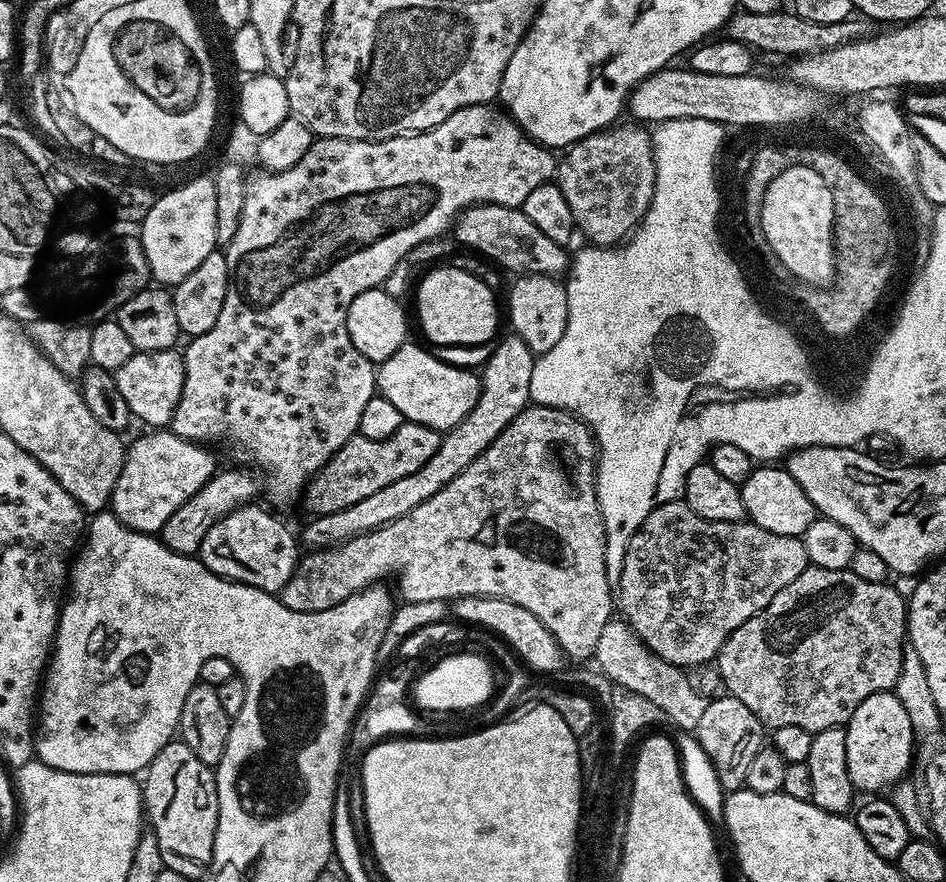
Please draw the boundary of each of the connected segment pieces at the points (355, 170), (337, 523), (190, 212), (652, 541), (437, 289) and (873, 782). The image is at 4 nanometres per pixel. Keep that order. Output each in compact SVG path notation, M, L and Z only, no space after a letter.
M471 104L462 110L458 110L454 114L450 114L450 118L446 118L446 122L442 122L438 126L434 126L425 132L414 132L407 136L395 136L389 140L347 140L346 138L330 138L322 136L313 139L310 150L306 150L306 154L302 154L302 158L298 162L294 162L294 166L290 166L290 170L282 170L281 172L265 171L264 176L256 176L245 183L246 202L242 206L242 222L238 222L238 234L234 234L234 238L226 246L226 255L228 258L228 289L226 290L226 302L222 302L222 314L218 314L218 322L214 322L214 326L210 326L210 330L206 334L198 334L191 337L187 341L188 345L182 348L184 358L184 381L182 382L182 398L178 398L178 410L174 410L174 418L172 419L170 430L174 435L181 436L184 440L194 440L197 442L212 442L208 440L225 440L232 447L232 456L237 465L247 466L249 469L257 470L261 468L268 477L262 480L262 484L268 487L267 503L273 509L288 508L292 503L301 499L302 493L311 480L314 473L322 466L326 466L326 462L330 462L330 458L338 450L342 450L342 446L346 446L346 442L351 436L357 435L360 431L360 423L362 422L362 409L366 407L366 402L370 402L370 398L377 395L376 387L376 368L371 360L367 360L363 354L354 346L354 342L350 342L350 330L346 330L346 314L350 310L350 302L354 302L354 298L358 294L362 294L371 288L379 288L385 282L384 279L399 266L400 260L404 260L419 244L424 244L427 240L436 240L444 231L451 229L455 225L459 215L465 208L472 207L473 204L497 204L498 206L506 206L507 208L520 208L526 202L526 197L535 190L537 186L542 186L548 181L551 181L556 175L558 167L557 157L554 155L553 149L544 147L543 144L536 143L528 133L520 129L519 124L508 115L507 111L501 110L499 107L492 104Z
M508 334L508 337L493 350L488 356L488 361L484 364L484 372L479 373L480 393L478 402L474 410L458 426L448 429L443 433L438 450L422 470L414 474L406 474L406 478L398 478L398 482L390 482L390 486L385 486L382 490L377 490L375 494L370 494L370 498L362 498L362 502L354 502L354 506L346 506L346 510L331 512L325 516L318 516L309 519L309 524L302 532L302 540L309 549L333 548L336 544L341 544L344 540L349 540L359 536L361 532L373 532L376 528L384 524L394 522L402 518L402 514L410 514L414 506L422 506L426 498L434 498L446 482L454 482L478 454L482 454L518 418L522 409L530 404L530 374L534 374L534 362L536 356L522 342L522 338L515 334Z
M208 174L157 195L150 212L138 225L138 239L146 250L151 279L157 285L180 284L206 254L217 251L215 197L214 182Z
M683 499L671 500L654 509L646 518L646 522L642 522L642 526L636 531L634 538L630 538L630 546L626 550L626 562L622 566L622 574L618 578L618 608L619 611L620 608L624 611L622 616L628 627L655 656L670 662L675 668L693 670L692 668L706 663L707 660L708 663L715 661L726 638L730 638L730 634L734 634L734 630L738 630L738 626L742 626L751 616L757 616L774 598L774 594L778 594L783 588L790 586L790 582L794 582L794 578L798 578L798 574L802 574L802 570L806 570L809 566L806 546L799 536L774 534L770 530L762 530L762 526L744 520L714 522L706 518L698 518L698 514L694 514L694 510L690 510L690 506L684 503Z
M441 266L426 273L416 288L416 316L420 319L421 330L424 331L423 339L433 340L436 344L486 343L495 334L496 323L500 320L496 313L496 295L493 288L486 286L486 282L474 278L474 274L466 274L466 270Z
M895 691L870 694L870 698L866 698L866 702L862 702L862 706L858 706L858 710L854 710L854 714L848 719L844 733L846 734L846 766L852 787L857 793L880 794L883 793L880 792L883 788L891 789L907 777L904 775L907 774L908 767L912 764L914 733L910 714L906 714L903 699Z

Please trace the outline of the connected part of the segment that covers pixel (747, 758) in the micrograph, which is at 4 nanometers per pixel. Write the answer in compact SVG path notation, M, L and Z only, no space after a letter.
M720 694L717 700L708 700L706 710L702 710L702 718L698 718L698 726L694 730L696 740L701 744L706 757L713 763L717 771L718 782L725 793L739 792L746 782L746 773L754 754L766 744L766 726L738 698Z

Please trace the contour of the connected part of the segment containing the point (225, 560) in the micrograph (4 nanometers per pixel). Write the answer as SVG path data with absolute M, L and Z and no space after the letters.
M256 502L244 504L214 522L214 526L206 530L206 538L202 538L198 559L222 578L279 594L286 582L290 582L290 574L294 574L302 548L297 533L295 536L278 517L271 516L276 514L267 507L259 508L258 505Z

